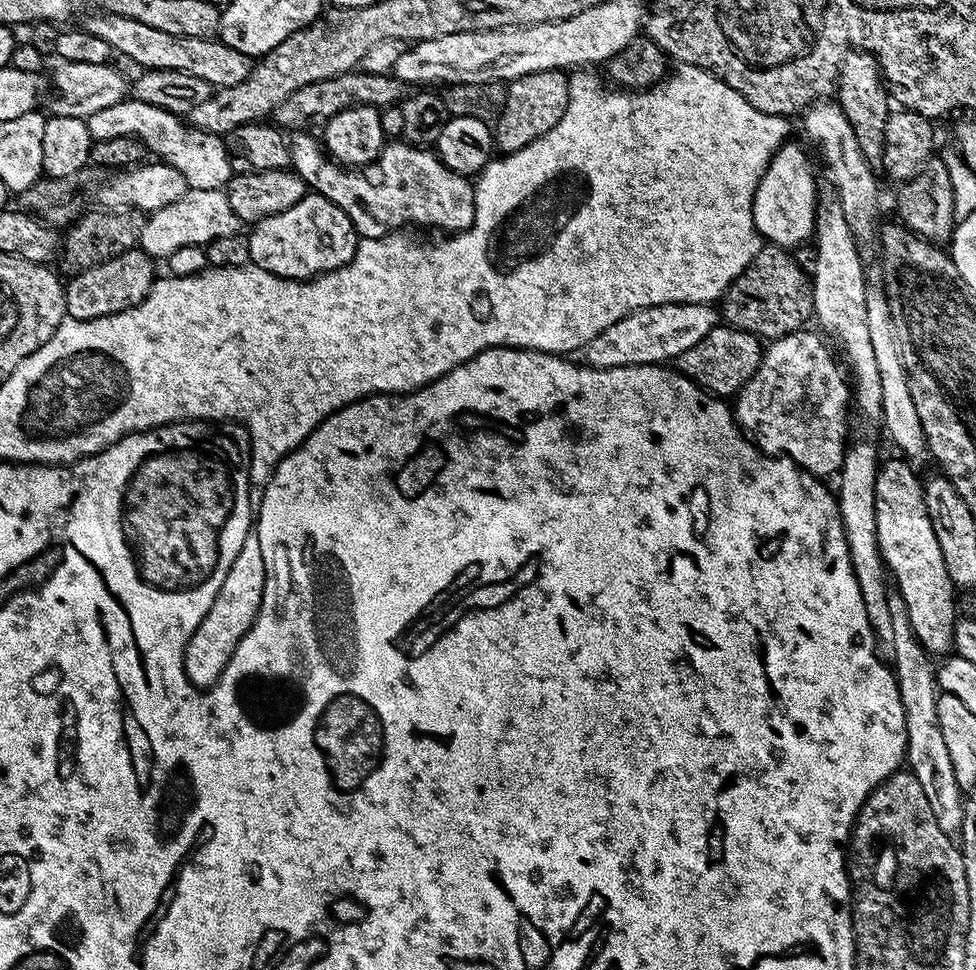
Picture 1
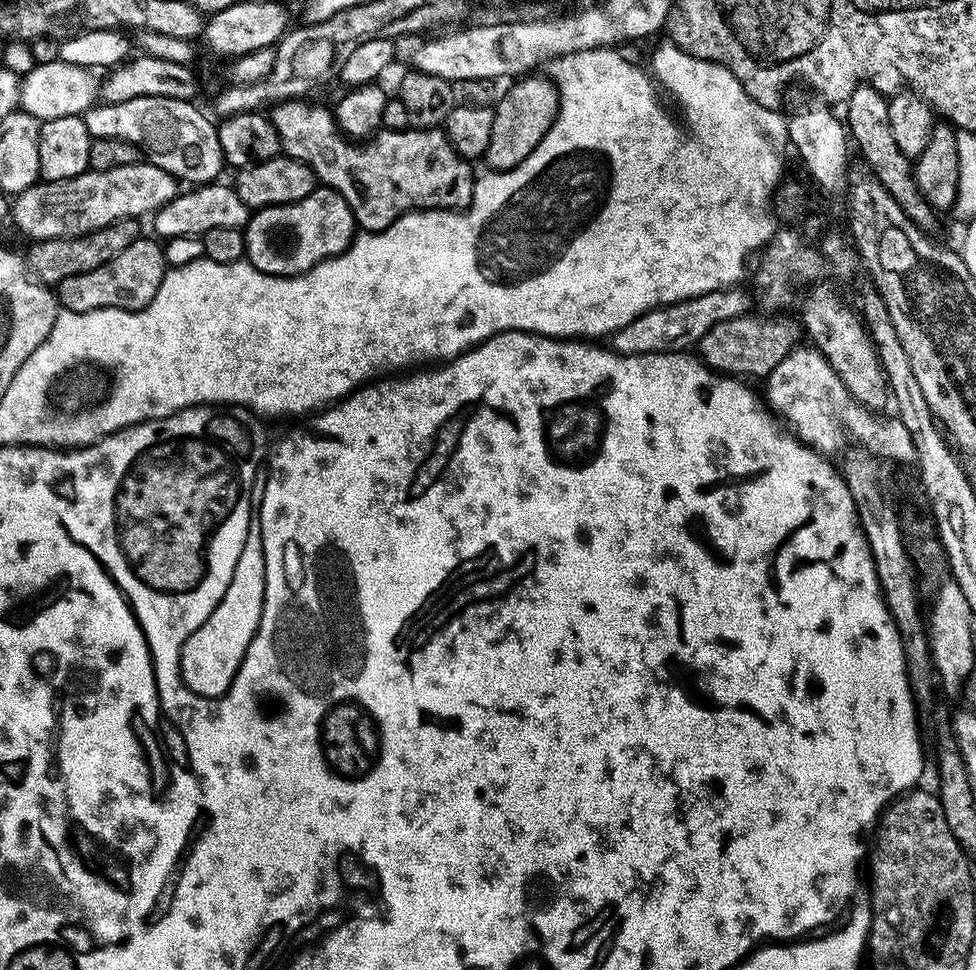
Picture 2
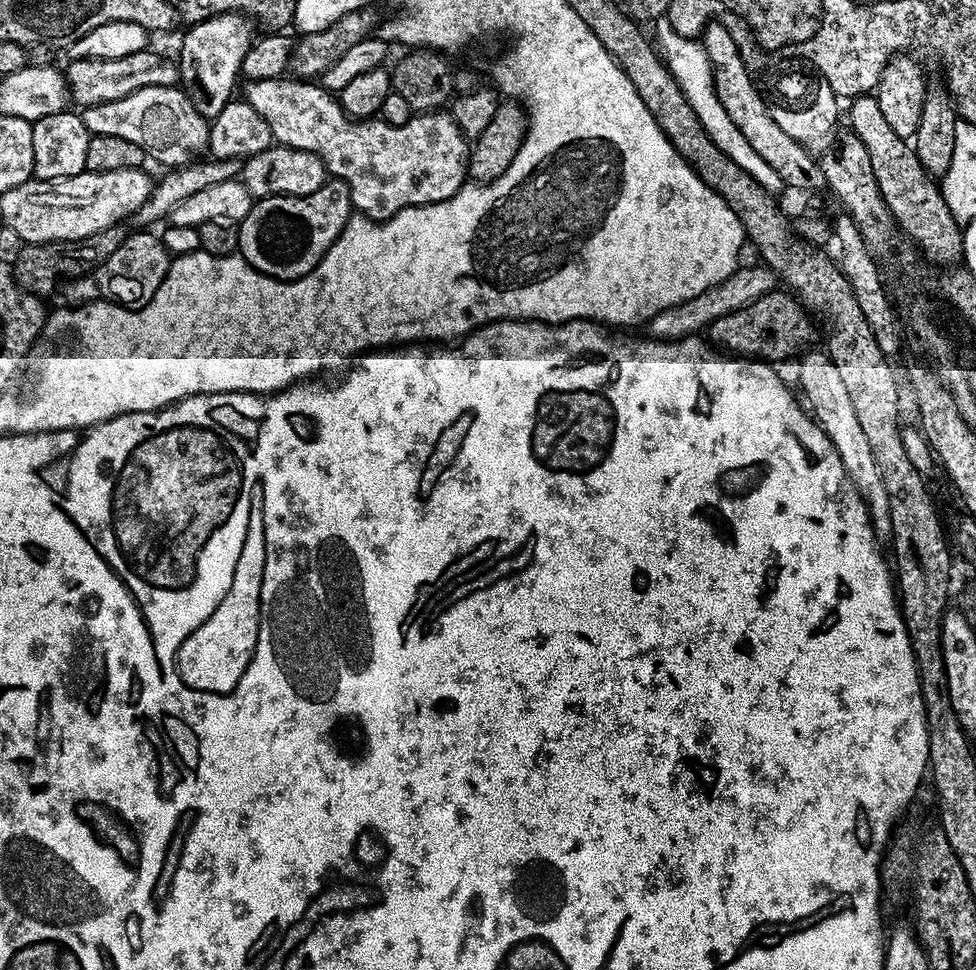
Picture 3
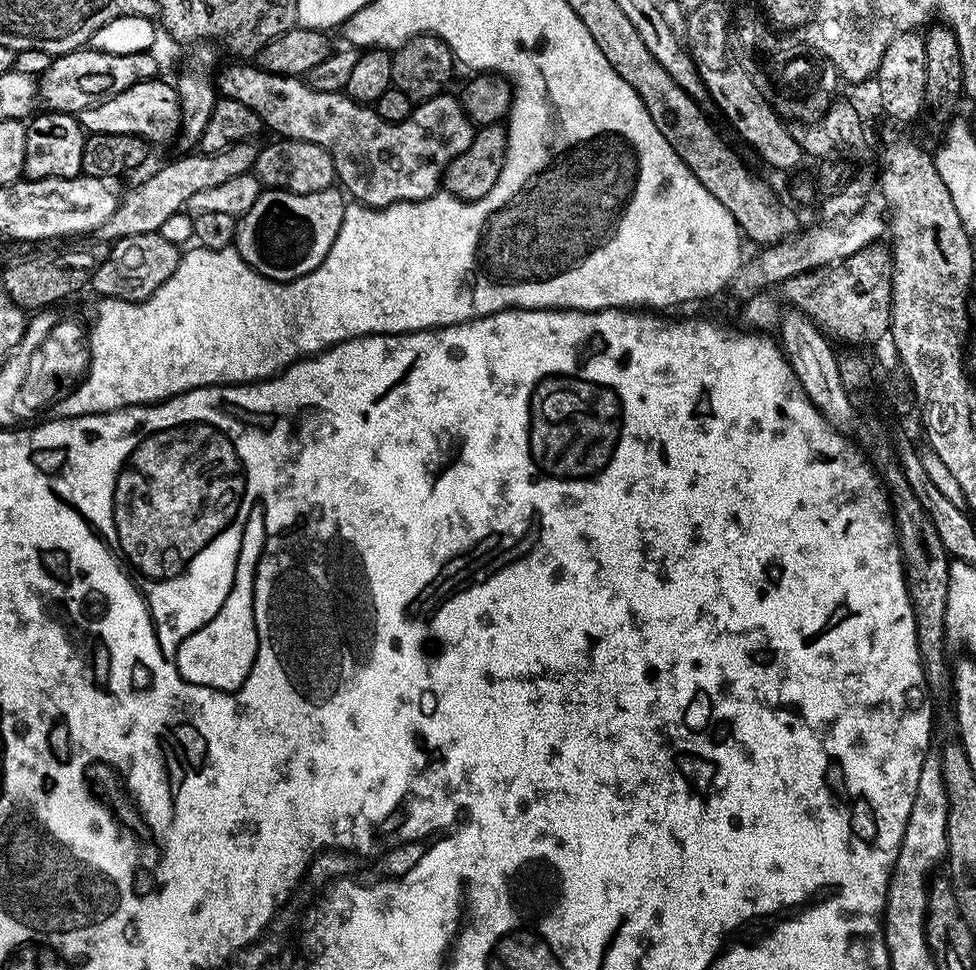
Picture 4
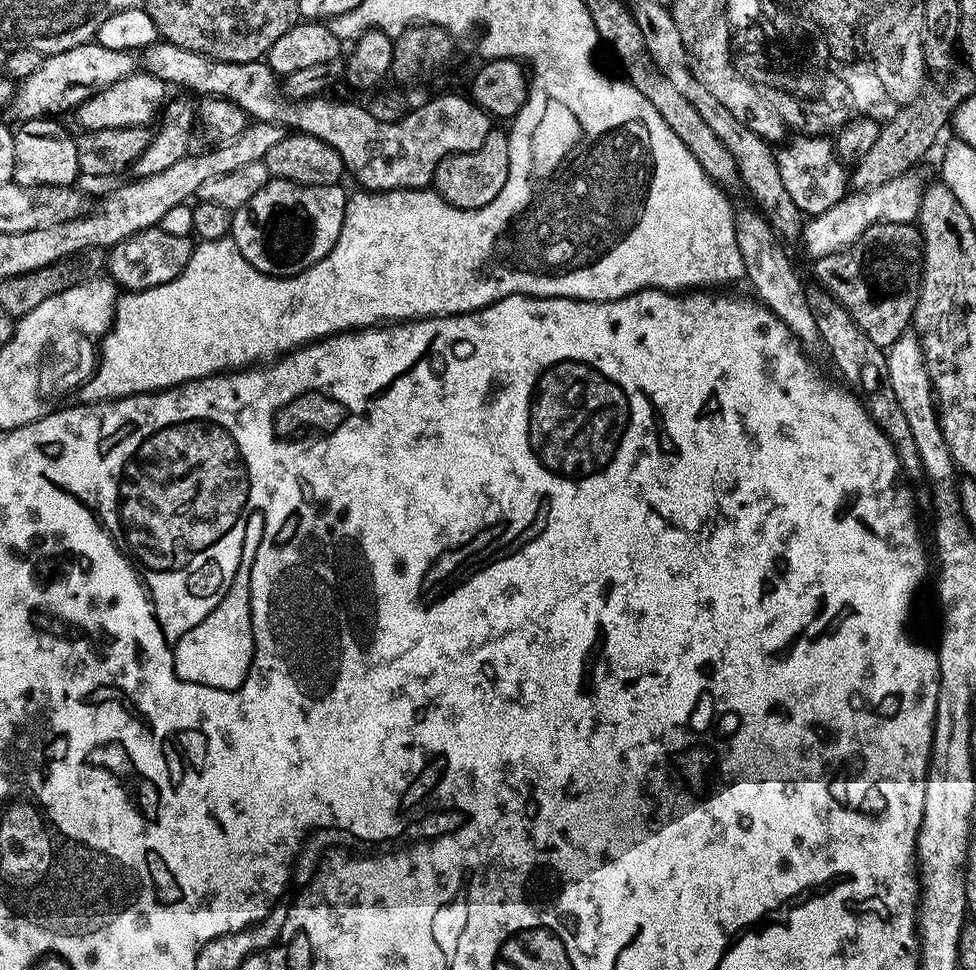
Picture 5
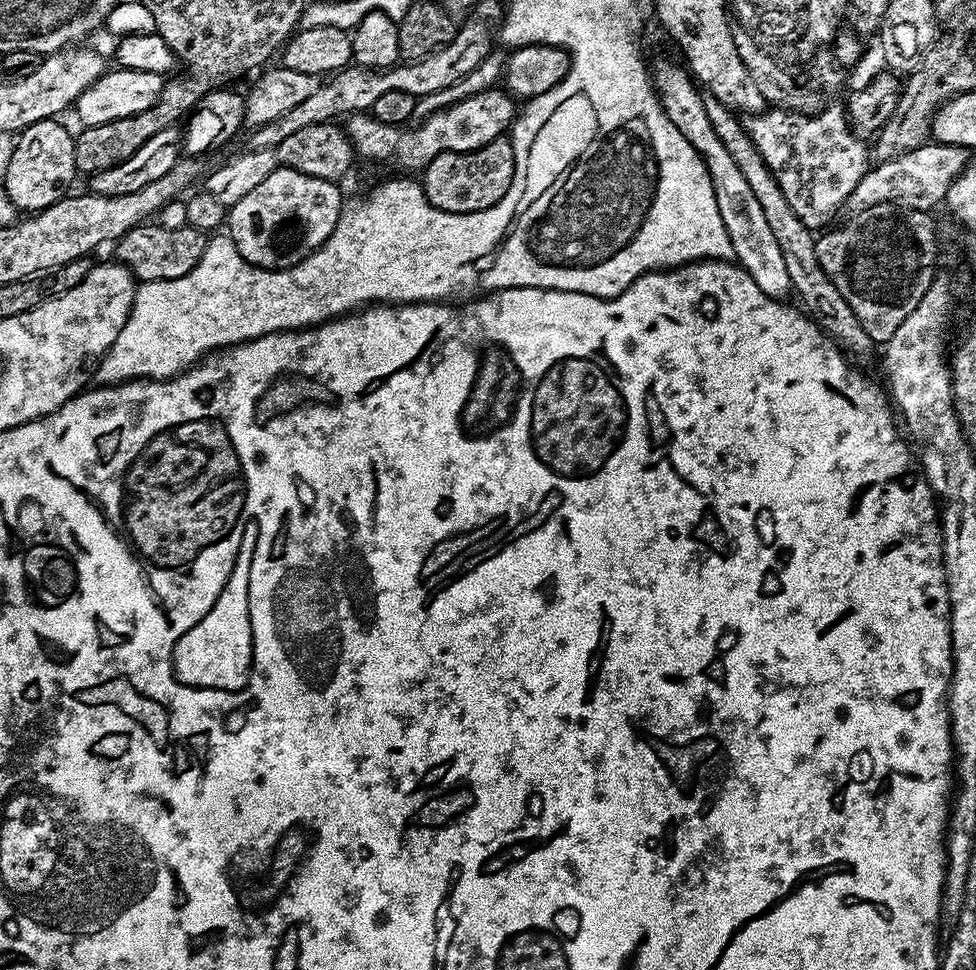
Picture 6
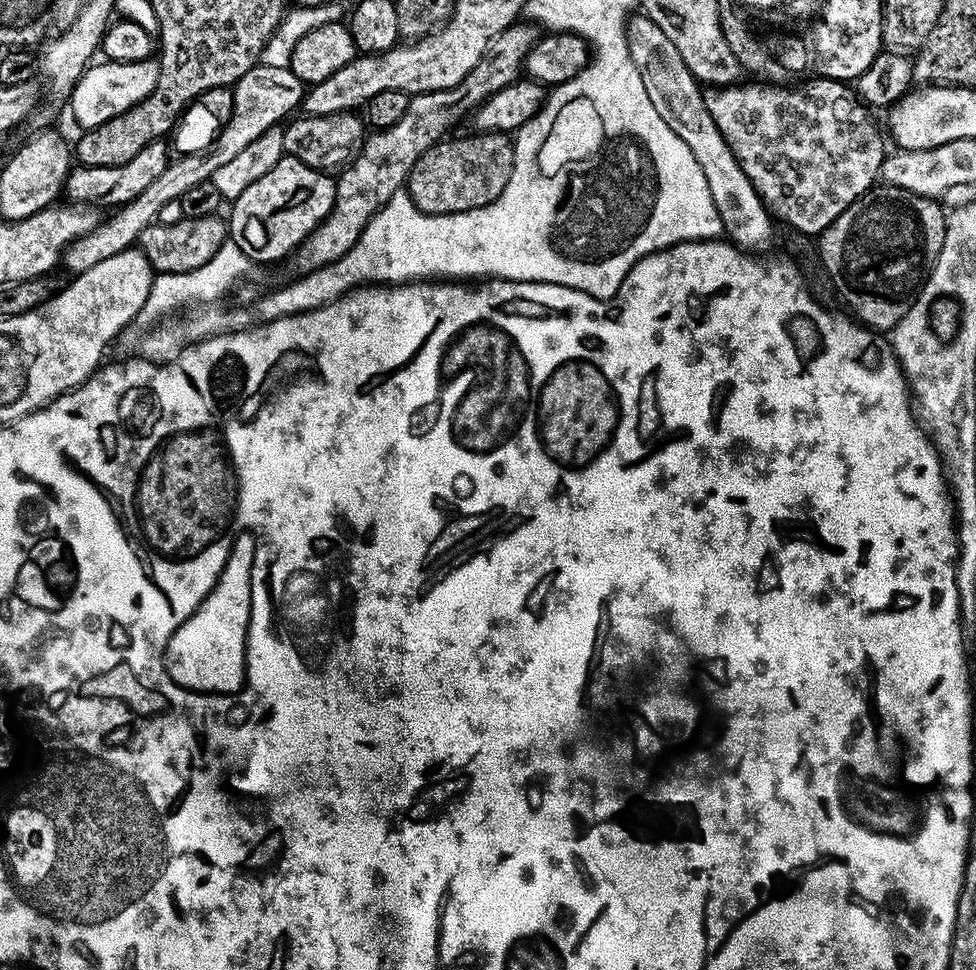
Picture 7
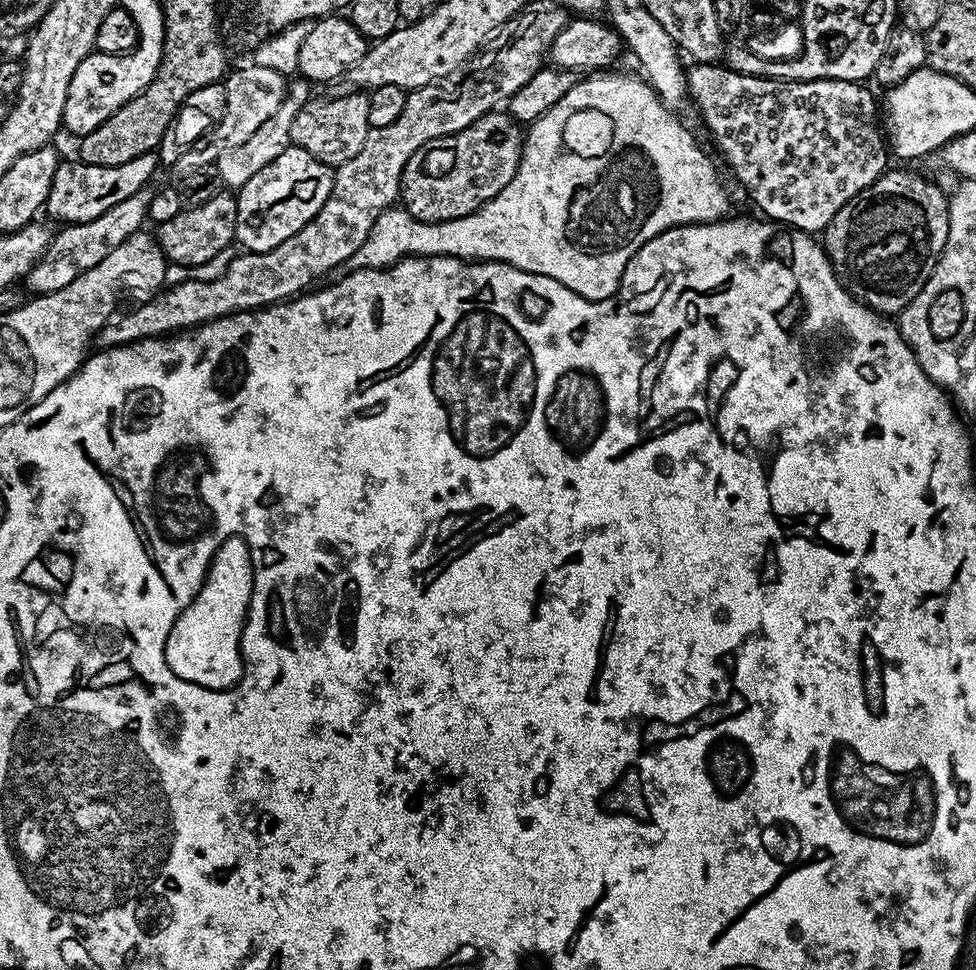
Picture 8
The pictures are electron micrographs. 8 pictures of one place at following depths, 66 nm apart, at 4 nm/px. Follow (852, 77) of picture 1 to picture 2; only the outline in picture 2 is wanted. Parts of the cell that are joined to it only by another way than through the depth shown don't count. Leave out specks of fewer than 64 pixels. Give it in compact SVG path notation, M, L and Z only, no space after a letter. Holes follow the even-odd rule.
M861 83L854 91L848 95L846 109L847 134L851 143L860 147L860 152L864 155L863 162L869 172L876 176L878 182L885 187L896 200L901 210L908 215L909 219L920 229L928 230L935 222L937 213L924 200L922 193L916 185L913 176L913 161L898 150L898 142L894 142L894 133L890 131L890 119L887 114L888 100L879 92L874 90L869 84Z

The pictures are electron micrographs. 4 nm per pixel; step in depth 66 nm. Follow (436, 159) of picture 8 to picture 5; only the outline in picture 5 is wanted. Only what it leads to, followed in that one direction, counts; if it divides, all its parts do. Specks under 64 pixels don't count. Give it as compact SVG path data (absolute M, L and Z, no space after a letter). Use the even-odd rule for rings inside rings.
M500 126L493 127L492 133L478 150L473 152L456 152L452 156L444 156L438 162L431 187L452 208L474 210L494 202L498 194L502 194L502 186L506 186L506 178L510 170L510 142L507 131Z

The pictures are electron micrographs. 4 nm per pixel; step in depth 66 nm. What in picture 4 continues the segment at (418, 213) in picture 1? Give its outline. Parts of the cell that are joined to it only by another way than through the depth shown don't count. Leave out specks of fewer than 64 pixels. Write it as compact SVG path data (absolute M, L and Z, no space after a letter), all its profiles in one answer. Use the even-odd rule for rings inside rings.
M232 62L224 73L218 76L218 92L225 100L237 100L242 106L250 106L258 114L261 125L277 137L286 140L314 142L330 154L334 170L343 191L353 201L367 208L389 208L399 200L425 200L441 191L444 171L448 163L472 145L477 134L472 120L464 113L455 95L441 94L417 103L410 118L391 124L376 113L375 107L351 100L343 91L323 92L312 89L303 79L294 76L279 76L262 70L252 62Z

